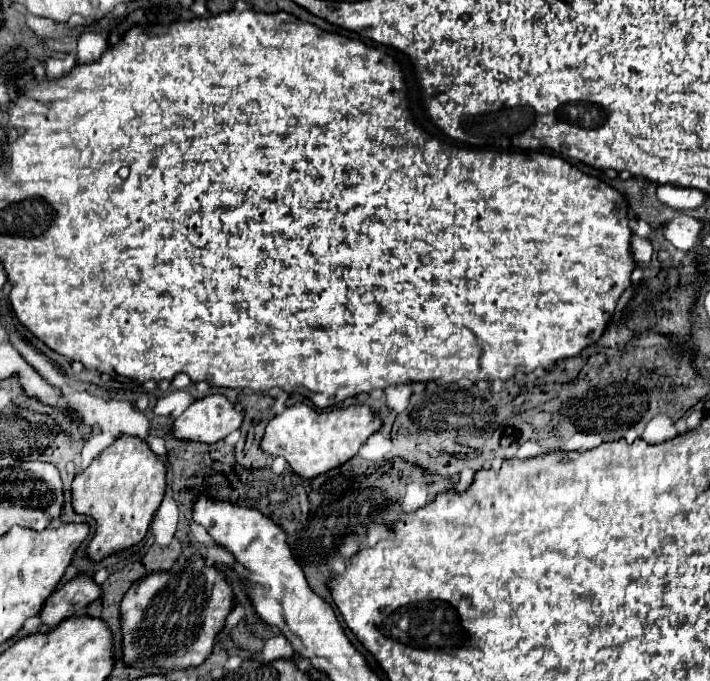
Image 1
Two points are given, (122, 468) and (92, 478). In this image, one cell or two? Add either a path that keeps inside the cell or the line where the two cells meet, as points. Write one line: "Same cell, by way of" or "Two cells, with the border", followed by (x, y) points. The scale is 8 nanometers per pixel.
Same cell, by way of (113, 472)

